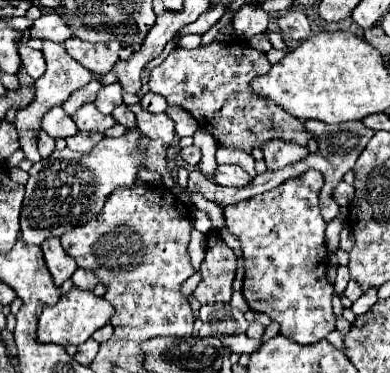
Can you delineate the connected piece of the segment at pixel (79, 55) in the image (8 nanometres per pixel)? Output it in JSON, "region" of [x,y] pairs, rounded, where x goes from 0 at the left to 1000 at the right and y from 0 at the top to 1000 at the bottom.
{"region":[[[192,99],[162,115],[172,142],[203,164],[218,185],[238,196],[279,196],[300,164],[326,158],[341,142],[341,121],[326,110],[285,110],[285,115],[223,115]]]}

